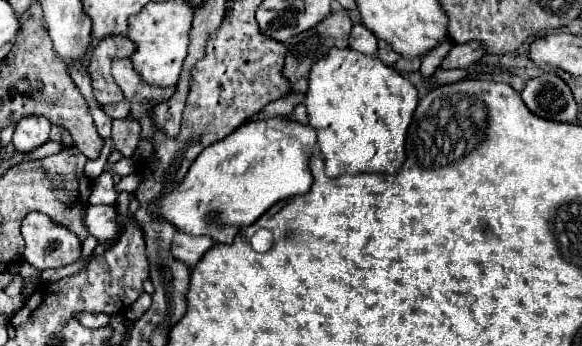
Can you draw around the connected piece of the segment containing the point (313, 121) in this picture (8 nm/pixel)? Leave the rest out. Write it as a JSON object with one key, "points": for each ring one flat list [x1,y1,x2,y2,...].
{"points":[[351,49,329,51,309,75,309,87,305,91,303,105,307,107,309,127,317,131,317,145,325,161,325,175,339,177,345,173,397,173,405,161,405,135,417,107,415,85,385,65,377,55,363,55]]}

